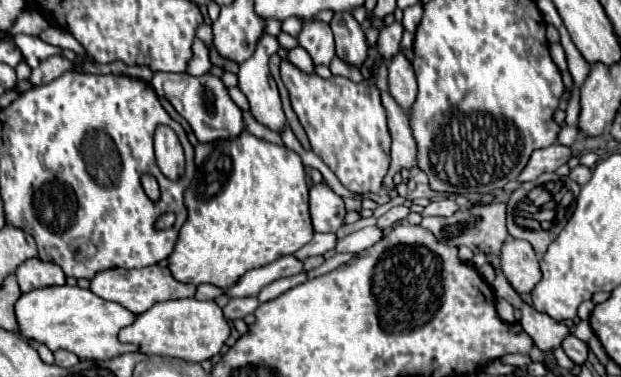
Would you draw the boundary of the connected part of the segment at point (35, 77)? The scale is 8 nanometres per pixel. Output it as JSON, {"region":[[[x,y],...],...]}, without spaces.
{"region":[[[54,55],[54,57],[48,57],[44,59],[38,69],[32,69],[32,75],[30,75],[30,83],[32,85],[48,85],[50,81],[54,81],[56,77],[60,77],[62,73],[70,71],[72,69],[72,63],[60,55]]]}

